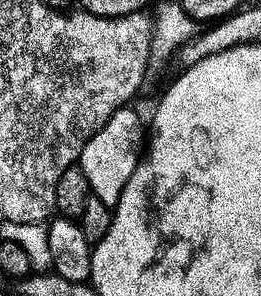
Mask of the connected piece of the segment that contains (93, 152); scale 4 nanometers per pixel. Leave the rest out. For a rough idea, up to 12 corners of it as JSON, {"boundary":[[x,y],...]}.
{"boundary":[[117,111],[80,160],[112,209],[142,164],[147,124]]}

